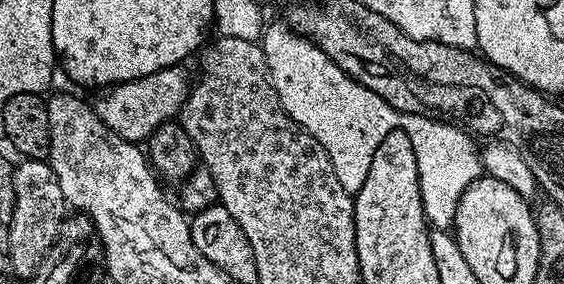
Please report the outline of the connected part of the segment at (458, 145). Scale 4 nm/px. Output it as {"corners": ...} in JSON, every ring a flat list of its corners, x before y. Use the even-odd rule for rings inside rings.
{"corners":[[274,24,271,28,269,25,260,41,270,84,280,98,283,111,295,120,302,131,324,146,332,162,332,170,336,170,336,178,340,178,340,186,352,194,358,193,360,186,364,186,364,178,368,178,368,170,380,142,384,142,392,129,403,128,416,154,420,198,427,221,435,229,449,229,454,222,460,194,473,180,483,175,480,154,476,148,474,150,474,144,469,140,471,137,461,127,445,119,396,111,384,102,384,98,380,98,380,94,344,74,344,70,340,70,340,66,336,66,324,50,282,24]]}

